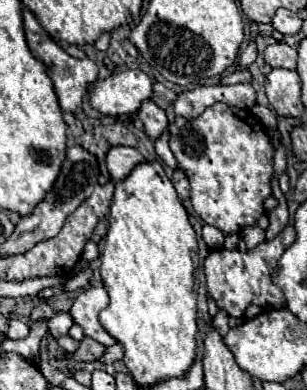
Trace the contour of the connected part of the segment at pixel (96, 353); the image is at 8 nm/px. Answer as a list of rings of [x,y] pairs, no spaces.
[[[83,337],[81,343],[79,343],[79,349],[73,353],[73,359],[83,361],[83,363],[85,361],[95,363],[95,361],[99,361],[103,357],[103,353],[105,353],[105,345],[93,341],[91,337]]]

